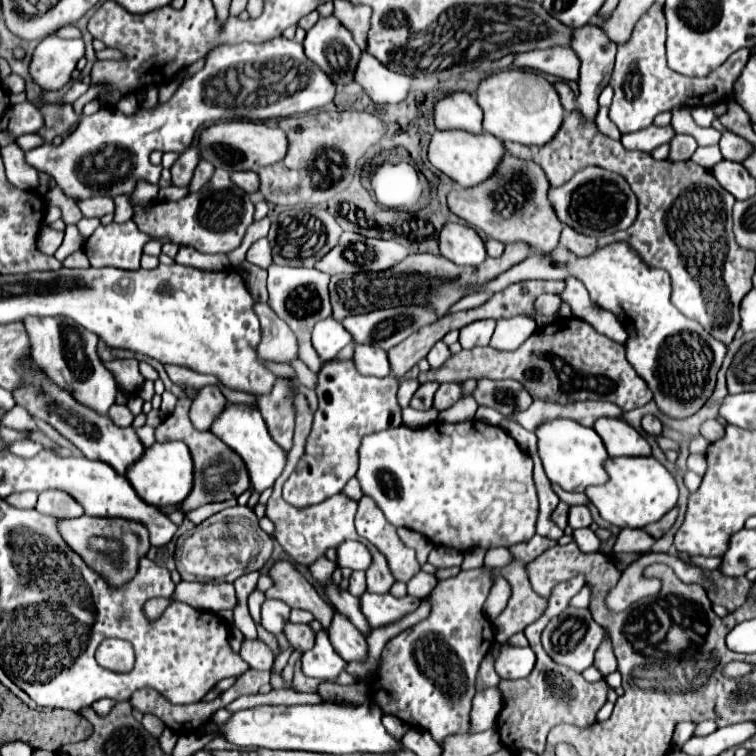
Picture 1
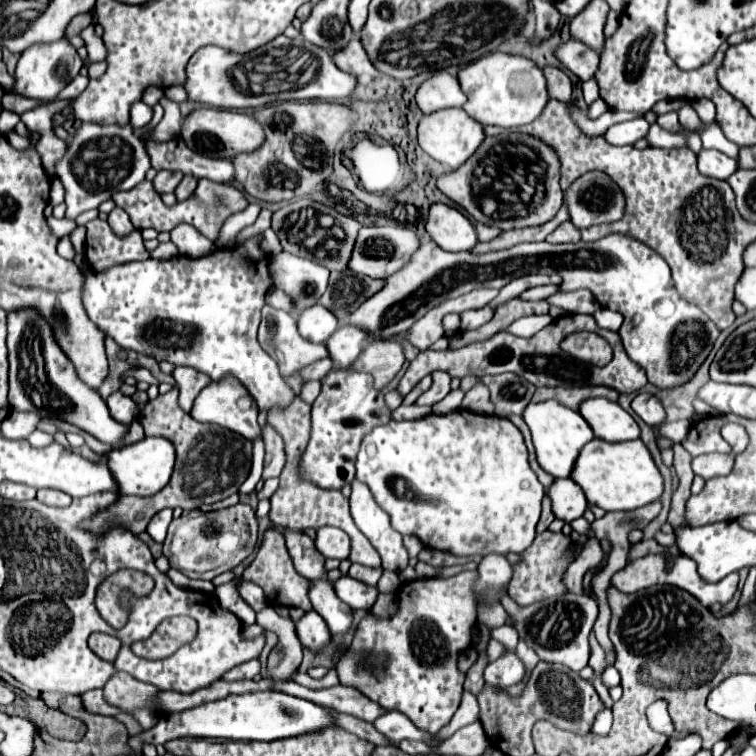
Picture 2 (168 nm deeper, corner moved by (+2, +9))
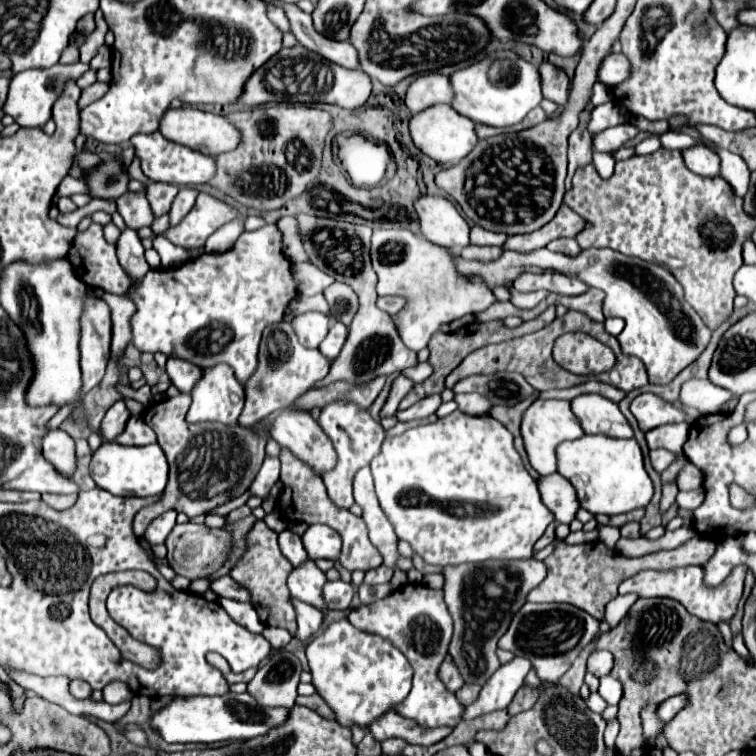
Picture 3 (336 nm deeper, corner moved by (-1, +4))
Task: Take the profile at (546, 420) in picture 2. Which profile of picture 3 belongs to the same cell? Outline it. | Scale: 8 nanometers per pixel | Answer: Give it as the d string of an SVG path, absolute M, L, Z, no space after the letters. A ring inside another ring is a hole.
M540 398L534 400L522 416L520 430L522 430L522 438L524 438L524 446L526 446L530 464L540 476L548 476L548 474L556 472L556 468L558 468L556 446L560 442L578 440L584 436L584 430L578 422L578 418L574 416L574 412L570 410L568 400L540 400Z

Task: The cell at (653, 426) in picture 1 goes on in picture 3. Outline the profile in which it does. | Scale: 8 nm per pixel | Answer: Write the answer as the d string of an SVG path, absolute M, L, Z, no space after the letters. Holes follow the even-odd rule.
M650 392L636 396L630 410L636 416L642 432L648 432L648 430L662 426L662 424L686 422L686 418L690 418L694 422L696 418L702 416L700 412L696 412L696 408L686 408L686 406L676 408L674 404L662 400L656 394L650 394Z

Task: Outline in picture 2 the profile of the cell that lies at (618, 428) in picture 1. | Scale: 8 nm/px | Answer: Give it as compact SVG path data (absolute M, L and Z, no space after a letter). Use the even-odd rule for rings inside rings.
M603 397L585 399L579 405L579 413L599 439L605 441L639 439L639 427L635 419L615 401Z

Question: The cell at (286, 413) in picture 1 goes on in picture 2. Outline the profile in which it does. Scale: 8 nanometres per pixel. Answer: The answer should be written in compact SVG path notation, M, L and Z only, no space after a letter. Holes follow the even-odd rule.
M267 425L263 429L263 441L265 441L265 467L263 467L263 479L279 477L281 469L285 465L285 447L281 443L281 437Z

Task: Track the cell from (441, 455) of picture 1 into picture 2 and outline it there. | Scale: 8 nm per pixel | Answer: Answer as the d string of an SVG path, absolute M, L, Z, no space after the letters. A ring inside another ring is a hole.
M453 411L447 415L427 415L423 419L415 419L415 421L389 421L381 427L375 427L361 443L359 455L357 455L357 479L367 483L375 501L391 515L391 525L393 529L397 529L401 535L413 535L417 539L421 539L421 543L429 549L437 549L437 551L445 551L457 557L469 557L469 555L489 555L489 553L517 553L521 555L535 539L535 525L539 521L541 515L541 499L545 495L543 485L539 483L539 479L535 477L535 473L529 467L527 461L527 447L523 443L523 435L521 431L505 417L497 417L497 415L479 415L473 411Z

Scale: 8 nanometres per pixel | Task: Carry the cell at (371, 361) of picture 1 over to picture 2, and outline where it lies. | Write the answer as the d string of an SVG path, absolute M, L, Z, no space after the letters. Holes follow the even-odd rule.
M341 325L337 331L325 341L325 347L329 351L329 357L335 365L347 367L357 359L361 353L361 345L365 341L365 331L361 331L355 325Z

